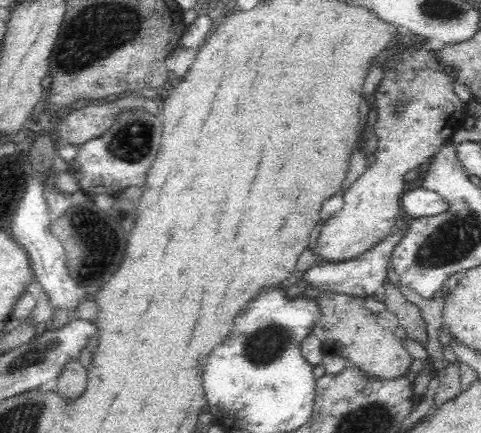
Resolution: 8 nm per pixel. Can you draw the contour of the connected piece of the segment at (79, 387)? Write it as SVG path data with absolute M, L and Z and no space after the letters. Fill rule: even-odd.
M72 359L63 366L59 374L56 394L67 404L74 404L74 401L84 394L87 384L87 368L84 368L77 359Z

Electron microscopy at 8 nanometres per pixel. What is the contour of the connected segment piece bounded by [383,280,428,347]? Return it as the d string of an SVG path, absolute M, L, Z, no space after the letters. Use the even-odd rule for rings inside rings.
M386 280L383 286L386 310L390 311L392 316L397 317L398 324L406 330L408 338L416 340L425 347L428 342L428 334L420 309L400 293L399 285L394 285Z

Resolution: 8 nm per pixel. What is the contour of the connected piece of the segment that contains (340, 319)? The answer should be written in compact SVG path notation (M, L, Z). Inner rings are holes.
M324 291L314 300L320 307L320 318L313 333L322 341L325 355L340 356L348 366L358 367L382 382L400 379L406 374L413 357L394 336L392 329L379 324L379 317L366 308L363 297Z

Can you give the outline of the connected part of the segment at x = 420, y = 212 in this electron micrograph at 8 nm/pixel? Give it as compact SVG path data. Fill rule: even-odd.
M423 187L407 192L400 202L403 217L417 219L446 212L451 209L451 204L443 198L438 193Z

